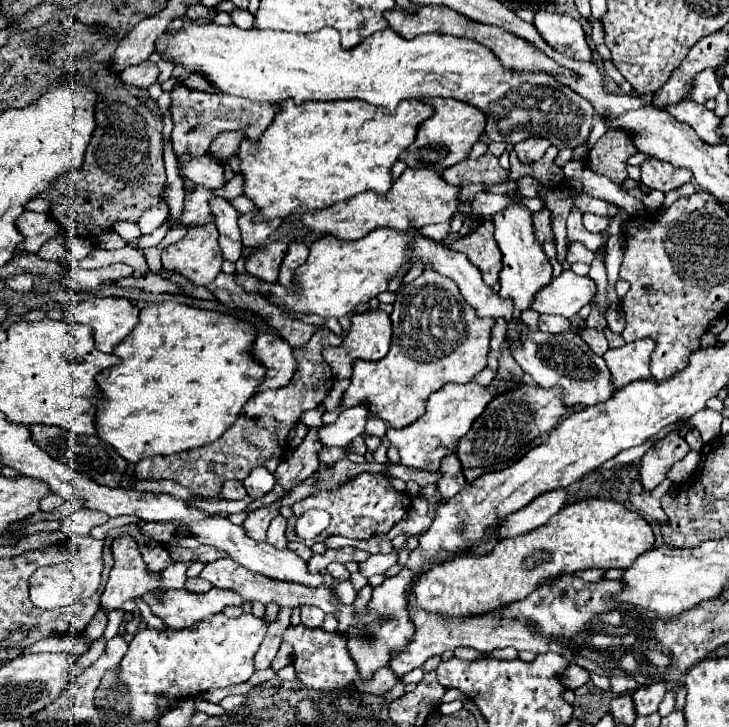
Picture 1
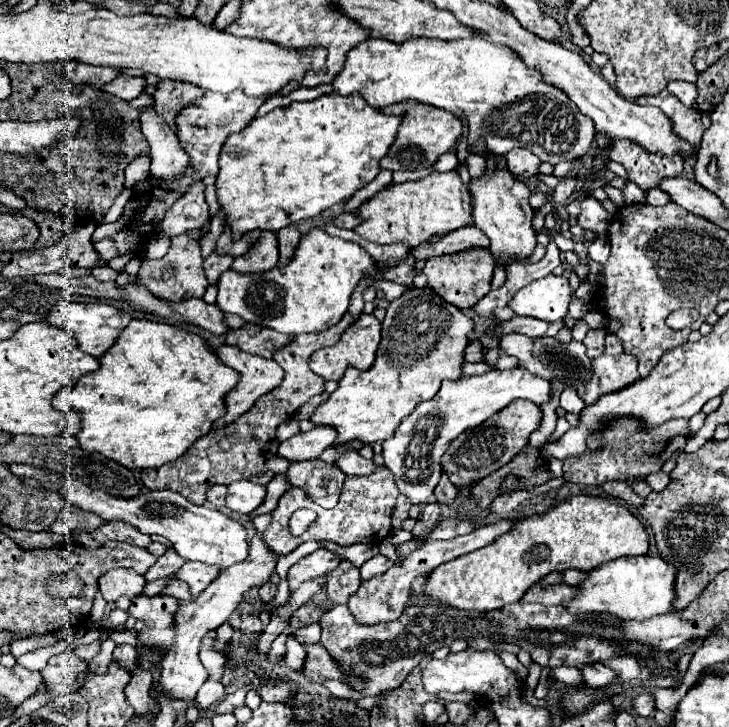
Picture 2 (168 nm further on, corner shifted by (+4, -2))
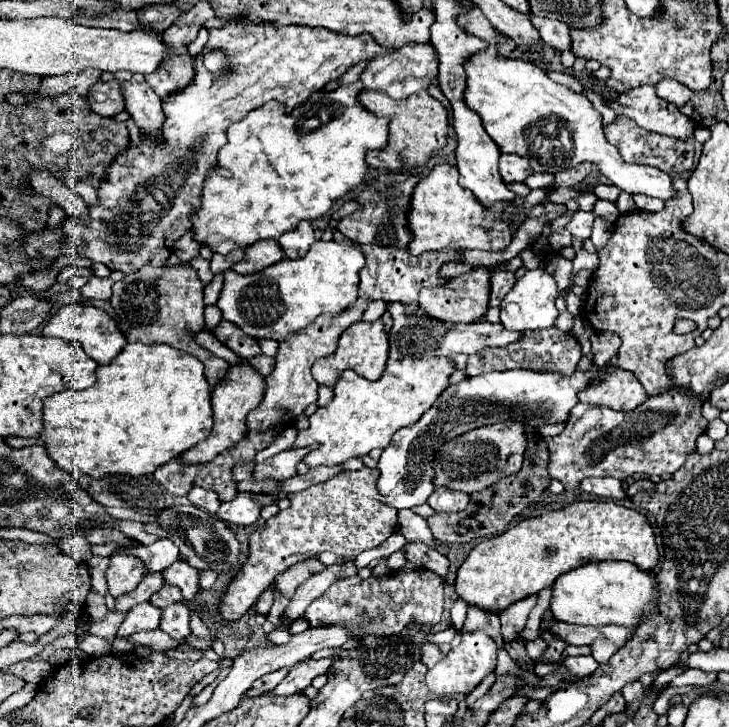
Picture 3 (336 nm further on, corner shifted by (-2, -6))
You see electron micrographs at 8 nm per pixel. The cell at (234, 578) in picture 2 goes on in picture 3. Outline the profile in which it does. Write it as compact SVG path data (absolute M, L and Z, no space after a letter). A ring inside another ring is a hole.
M177 602L177 604L171 604L169 608L163 608L159 628L163 632L167 632L169 636L177 638L177 640L189 636L191 628L189 628L189 610L187 610L187 606L183 602Z

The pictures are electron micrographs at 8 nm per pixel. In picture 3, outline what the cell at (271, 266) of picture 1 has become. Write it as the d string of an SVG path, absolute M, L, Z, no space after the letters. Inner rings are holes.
M259 240L257 244L251 244L245 250L245 258L233 266L237 274L253 274L261 272L269 264L281 262L285 258L281 246L275 240Z

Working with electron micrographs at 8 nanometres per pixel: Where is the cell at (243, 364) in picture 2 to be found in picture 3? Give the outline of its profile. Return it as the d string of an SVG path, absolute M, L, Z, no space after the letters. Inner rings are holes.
M239 364L239 366L231 366L227 372L227 378L213 390L211 394L211 404L213 404L213 432L209 432L209 436L205 440L201 440L201 444L197 444L197 448L189 448L189 452L185 452L185 456L181 456L185 460L185 464L203 464L213 460L219 452L235 446L247 432L247 414L259 406L259 402L263 400L263 390L265 390L265 378L259 376L249 364Z

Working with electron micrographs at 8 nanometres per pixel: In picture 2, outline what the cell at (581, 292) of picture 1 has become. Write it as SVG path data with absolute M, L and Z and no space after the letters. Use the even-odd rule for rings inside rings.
M549 274L521 288L509 302L509 308L513 308L519 316L557 322L567 316L571 294L573 292L565 276Z

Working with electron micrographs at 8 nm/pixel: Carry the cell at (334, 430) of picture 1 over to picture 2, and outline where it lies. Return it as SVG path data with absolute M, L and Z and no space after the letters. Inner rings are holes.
M315 426L309 432L299 432L293 438L279 444L279 456L301 462L301 460L313 460L319 458L321 452L335 442L335 428L327 426Z

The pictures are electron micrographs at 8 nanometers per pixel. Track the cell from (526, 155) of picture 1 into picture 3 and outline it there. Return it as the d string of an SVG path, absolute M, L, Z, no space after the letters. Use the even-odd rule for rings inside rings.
M501 154L499 172L505 182L523 182L527 176L533 174L529 160L515 154Z

